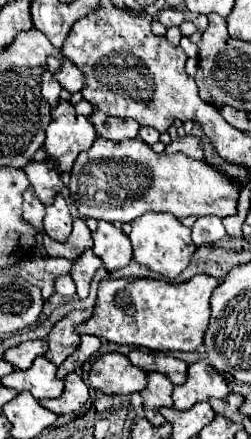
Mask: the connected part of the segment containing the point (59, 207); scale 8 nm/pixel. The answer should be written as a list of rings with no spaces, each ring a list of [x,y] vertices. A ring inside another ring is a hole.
[[[58,196],[54,204],[46,206],[44,232],[56,242],[64,242],[70,236],[70,232],[72,232],[72,218],[70,218],[68,206],[66,206],[62,196]]]

